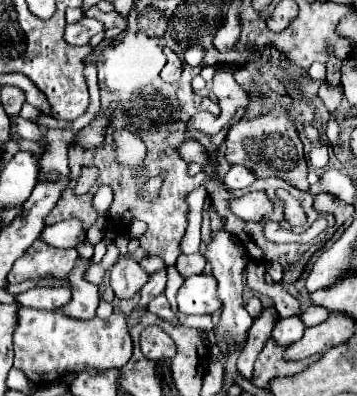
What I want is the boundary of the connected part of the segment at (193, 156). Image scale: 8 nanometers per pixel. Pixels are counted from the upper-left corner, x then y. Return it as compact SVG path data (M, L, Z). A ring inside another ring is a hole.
M188 139L184 145L180 146L179 153L188 163L200 163L203 171L207 171L209 168L205 149L198 141Z

